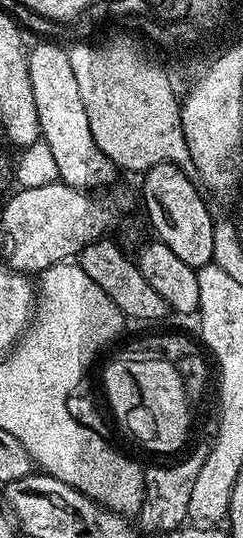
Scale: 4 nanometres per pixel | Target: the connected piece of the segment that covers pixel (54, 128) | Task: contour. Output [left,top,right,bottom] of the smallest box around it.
[28,45,116,191]

